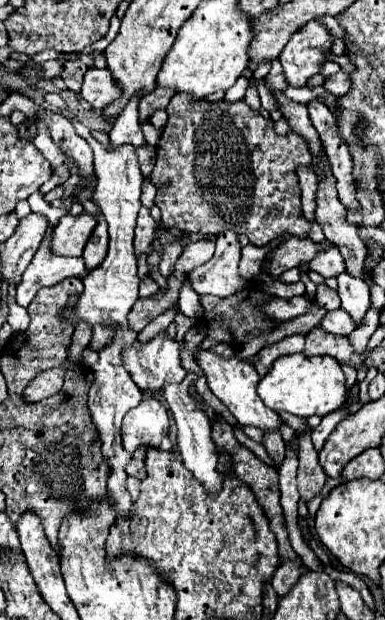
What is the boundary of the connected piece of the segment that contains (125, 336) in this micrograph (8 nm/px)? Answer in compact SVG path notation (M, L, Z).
M116 331L112 343L108 343L108 347L104 347L104 351L100 351L100 359L98 363L92 367L94 371L94 385L88 391L88 409L92 413L92 423L96 425L96 431L100 435L100 443L102 443L102 455L110 467L108 471L108 495L110 495L110 505L116 511L116 515L128 515L132 509L132 497L126 491L126 465L132 461L132 455L122 447L122 419L124 415L136 407L142 401L142 391L136 387L136 383L132 383L132 377L128 375L126 367L124 367L124 357L122 351L124 347L130 347L136 339L134 331Z

